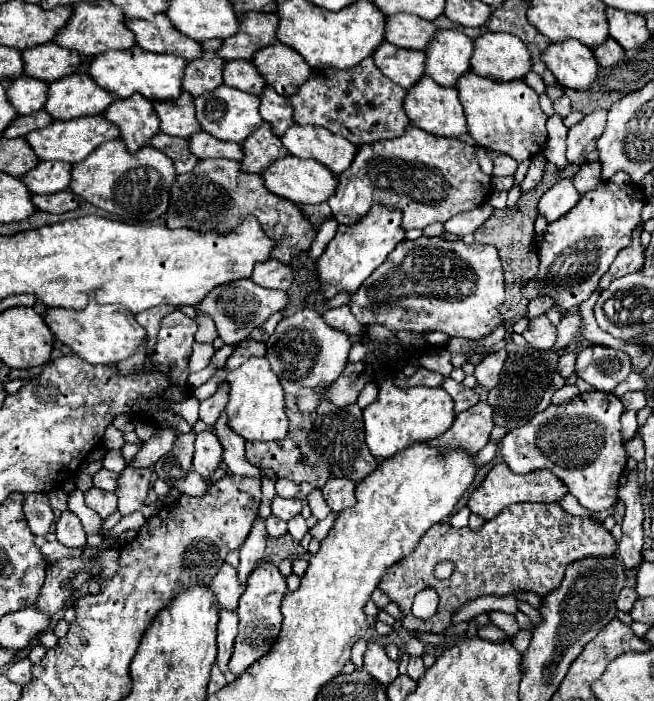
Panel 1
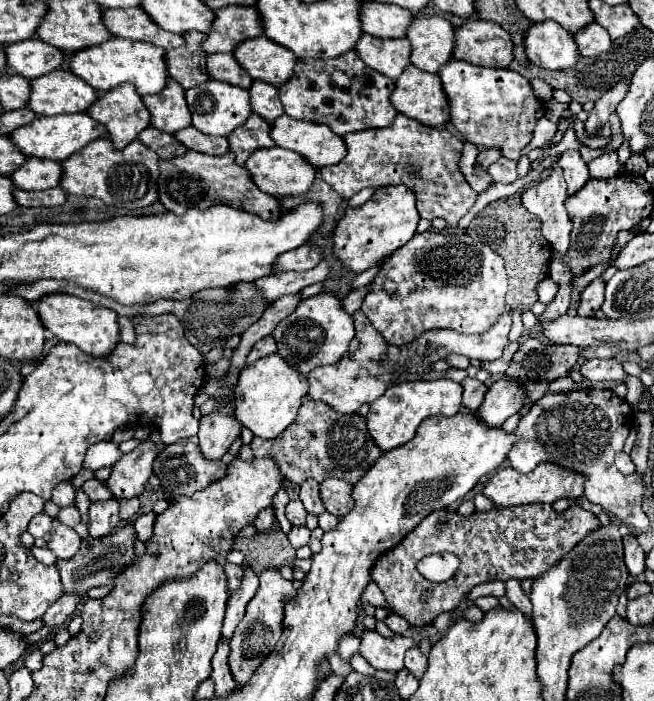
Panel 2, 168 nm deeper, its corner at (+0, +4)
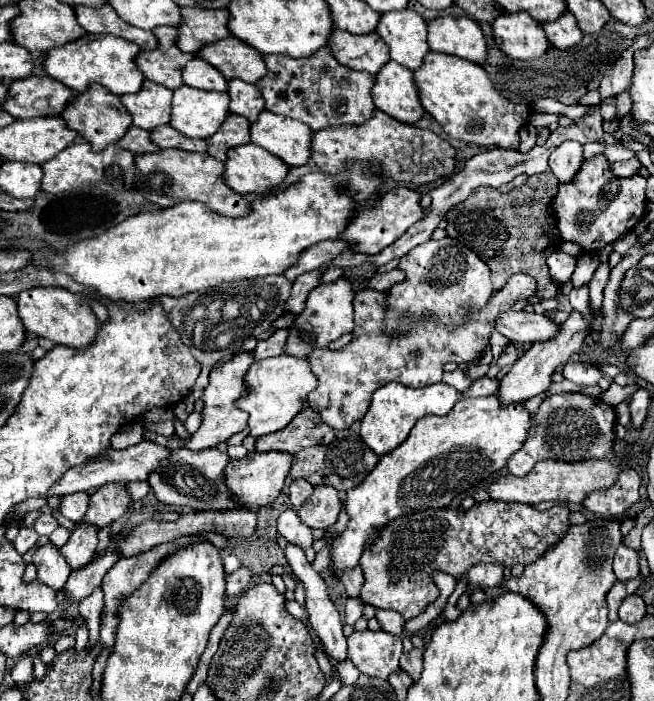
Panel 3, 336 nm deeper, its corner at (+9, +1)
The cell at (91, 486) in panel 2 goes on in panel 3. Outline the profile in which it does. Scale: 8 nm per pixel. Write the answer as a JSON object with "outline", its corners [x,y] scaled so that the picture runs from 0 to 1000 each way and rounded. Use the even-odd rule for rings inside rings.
{"outline":[[[109,703],[109,706],[96,706],[93,718],[90,718],[90,732],[96,738],[102,738],[112,746],[121,746],[124,738],[130,735],[136,720],[136,706],[133,703]]]}

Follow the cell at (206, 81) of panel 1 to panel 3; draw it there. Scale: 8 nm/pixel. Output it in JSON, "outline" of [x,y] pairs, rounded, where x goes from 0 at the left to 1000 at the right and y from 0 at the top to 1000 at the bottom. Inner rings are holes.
{"outline":[[[240,39],[234,44],[240,53],[240,70],[234,73],[213,73],[206,81],[206,90],[213,101],[222,107],[222,113],[252,121],[255,127],[271,127],[280,121],[277,101],[283,90],[295,81],[289,76],[280,76],[268,58],[271,58],[271,41],[268,39]]]}

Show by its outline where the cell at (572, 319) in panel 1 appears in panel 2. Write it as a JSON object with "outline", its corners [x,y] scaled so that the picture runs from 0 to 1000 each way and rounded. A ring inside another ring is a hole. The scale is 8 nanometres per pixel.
{"outline":[[[911,397],[887,417],[887,434],[881,445],[887,451],[908,451],[917,442],[920,431],[924,431],[924,402]]]}

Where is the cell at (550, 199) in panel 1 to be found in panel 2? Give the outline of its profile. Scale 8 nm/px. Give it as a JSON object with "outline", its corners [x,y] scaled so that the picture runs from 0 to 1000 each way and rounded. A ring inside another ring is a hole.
{"outline":[[[881,214],[862,217],[856,237],[862,240],[862,257],[869,262],[869,280],[878,280],[899,260],[899,237]]]}

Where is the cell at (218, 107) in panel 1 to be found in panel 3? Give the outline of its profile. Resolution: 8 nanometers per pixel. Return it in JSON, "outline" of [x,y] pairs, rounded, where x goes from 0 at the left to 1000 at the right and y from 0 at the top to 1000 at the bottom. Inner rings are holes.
{"outline":[[[274,124],[265,130],[261,181],[283,195],[317,198],[350,164],[350,136],[329,130],[307,130],[295,124]]]}

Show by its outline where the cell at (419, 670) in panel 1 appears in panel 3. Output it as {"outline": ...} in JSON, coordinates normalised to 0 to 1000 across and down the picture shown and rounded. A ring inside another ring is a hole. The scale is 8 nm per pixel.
{"outline":[[[628,926],[613,934],[613,954],[622,957],[631,969],[641,969],[647,957],[647,926]]]}

